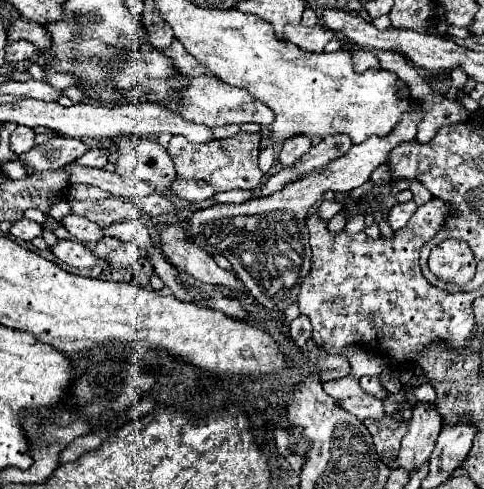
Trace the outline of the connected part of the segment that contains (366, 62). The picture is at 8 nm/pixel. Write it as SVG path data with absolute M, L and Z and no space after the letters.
M353 49L351 51L351 57L353 57L353 65L355 65L355 69L369 69L369 67L379 67L379 63L377 63L377 59L373 57L373 53L371 51L367 51L367 49Z

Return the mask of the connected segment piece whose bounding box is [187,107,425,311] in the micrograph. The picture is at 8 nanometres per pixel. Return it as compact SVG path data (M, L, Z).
M425 107L423 113L407 113L407 117L403 117L403 121L399 121L399 125L387 137L375 137L353 145L339 161L331 161L323 173L289 183L269 197L255 197L241 205L213 205L209 209L195 211L189 219L187 237L211 257L229 255L235 275L251 293L255 293L253 297L259 301L259 305L271 311L285 311L297 301L301 283L311 271L309 231L305 225L309 211L319 203L325 191L347 193L369 181L373 169L387 161L387 153L397 143L415 139L417 125L421 123L423 115Z

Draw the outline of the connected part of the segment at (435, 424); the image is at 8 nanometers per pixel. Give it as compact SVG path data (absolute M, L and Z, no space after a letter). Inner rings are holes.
M419 403L413 407L413 417L409 421L409 431L401 441L399 457L389 465L389 469L403 467L407 473L417 471L421 465L429 463L435 441L441 433L441 417L435 407Z

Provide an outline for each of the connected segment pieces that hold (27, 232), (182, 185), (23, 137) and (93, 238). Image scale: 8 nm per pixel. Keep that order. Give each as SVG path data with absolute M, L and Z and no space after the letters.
M19 219L17 223L13 223L11 225L11 229L9 229L9 233L13 235L13 237L17 237L17 239L23 239L23 241L33 241L35 237L39 237L41 233L43 233L43 227L39 225L39 223L35 223L35 221L29 221L29 219Z
M175 181L173 185L173 193L187 199L187 201L203 201L215 195L215 189L211 189L211 185L203 183L203 181Z
M17 125L17 129L11 133L9 149L11 149L15 155L27 153L27 151L33 147L33 139L35 139L35 133L33 133L33 129L31 129L31 127Z
M65 215L61 219L61 225L71 233L73 239L81 241L81 243L97 243L99 239L103 239L103 233L101 233L101 225L95 225L91 223L89 219L85 217L77 217L77 215Z

